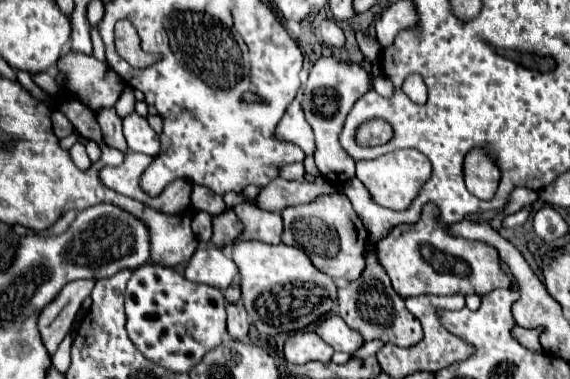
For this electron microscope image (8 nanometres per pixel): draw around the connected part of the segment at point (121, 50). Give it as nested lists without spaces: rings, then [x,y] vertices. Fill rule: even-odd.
[[[118,21],[116,23],[116,51],[120,57],[124,57],[134,69],[144,69],[158,61],[158,57],[146,55],[140,49],[140,39],[136,35],[136,29],[130,21]]]

